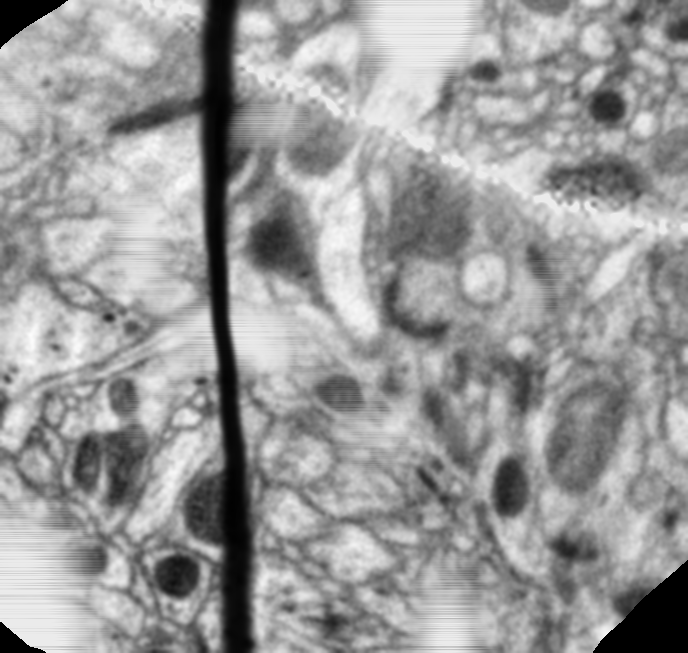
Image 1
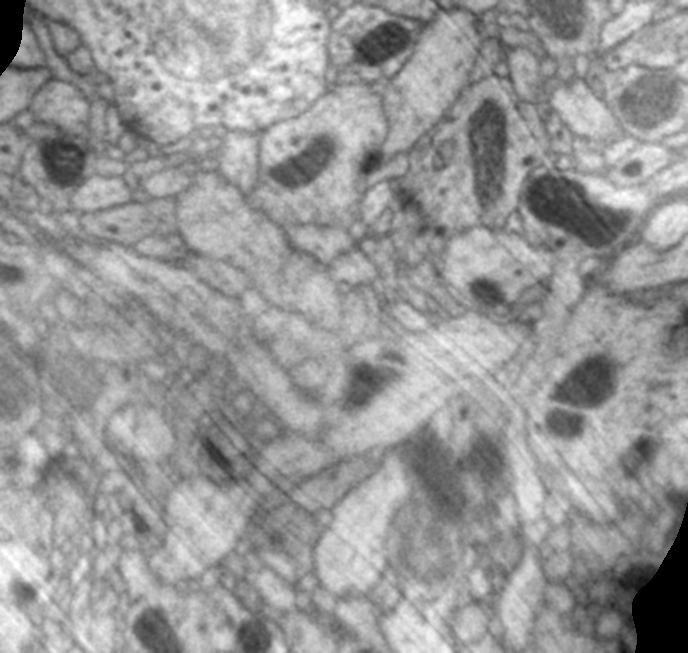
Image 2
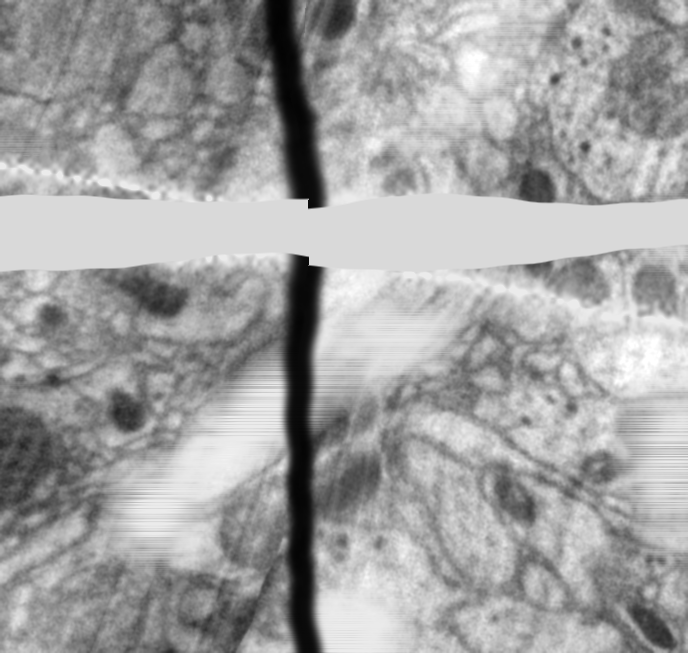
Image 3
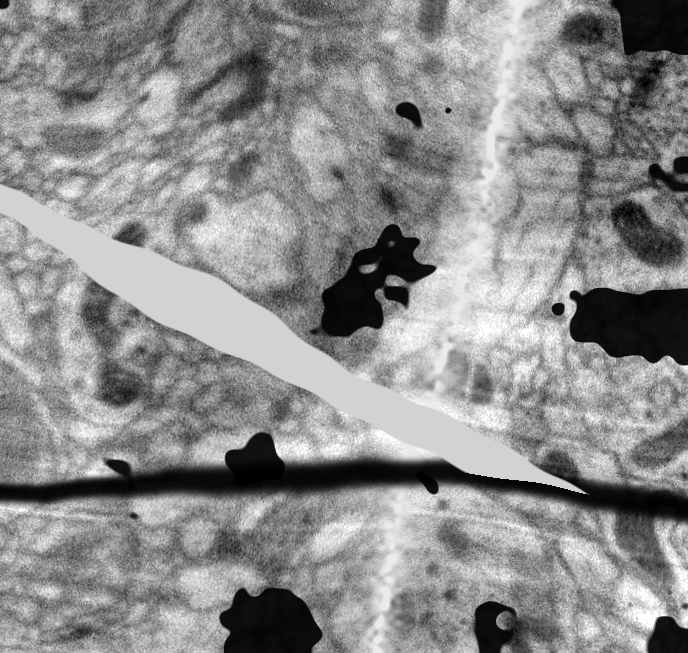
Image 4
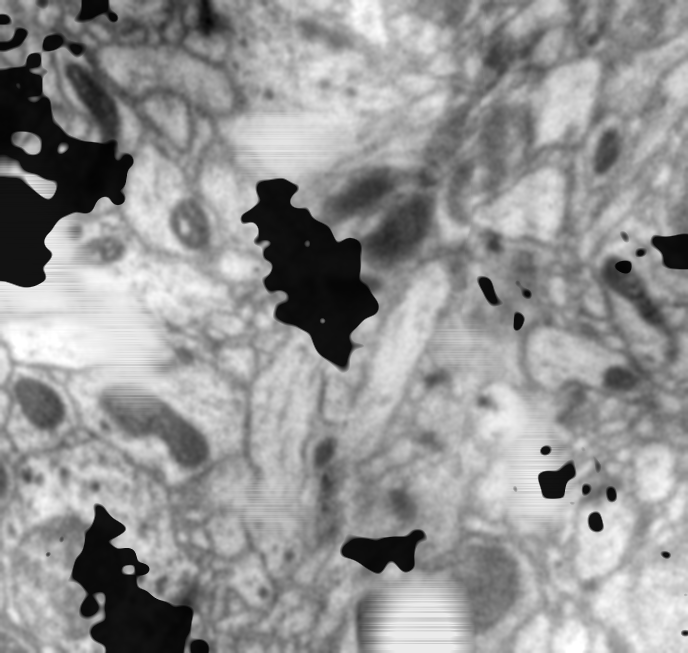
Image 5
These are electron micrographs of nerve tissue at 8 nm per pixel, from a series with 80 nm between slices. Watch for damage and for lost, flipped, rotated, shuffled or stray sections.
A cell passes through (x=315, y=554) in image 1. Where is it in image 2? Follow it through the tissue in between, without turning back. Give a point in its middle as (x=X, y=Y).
(x=99, y=191)

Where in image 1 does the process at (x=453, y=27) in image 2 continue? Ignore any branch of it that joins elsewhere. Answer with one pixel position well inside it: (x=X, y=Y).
(x=172, y=466)

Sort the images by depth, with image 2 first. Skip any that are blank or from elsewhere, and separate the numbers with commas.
2, 4, 5, 3, 1

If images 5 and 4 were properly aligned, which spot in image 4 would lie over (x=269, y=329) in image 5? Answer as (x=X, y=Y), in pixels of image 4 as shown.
(x=527, y=353)

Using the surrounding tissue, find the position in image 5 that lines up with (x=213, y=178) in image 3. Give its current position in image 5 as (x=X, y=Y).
(x=564, y=438)

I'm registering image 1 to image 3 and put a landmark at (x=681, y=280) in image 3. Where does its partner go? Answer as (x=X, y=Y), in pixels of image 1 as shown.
(x=167, y=601)

